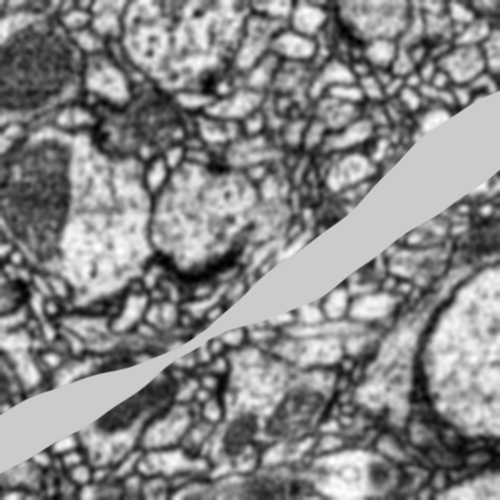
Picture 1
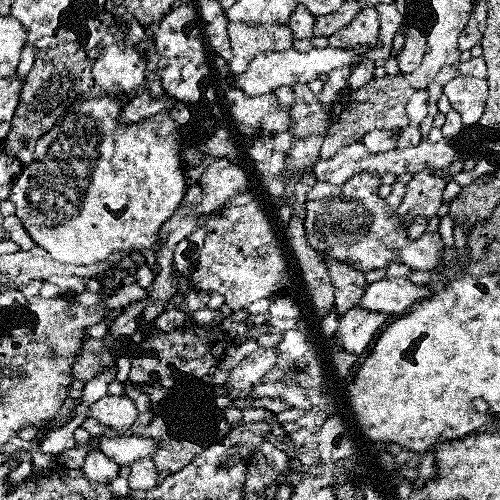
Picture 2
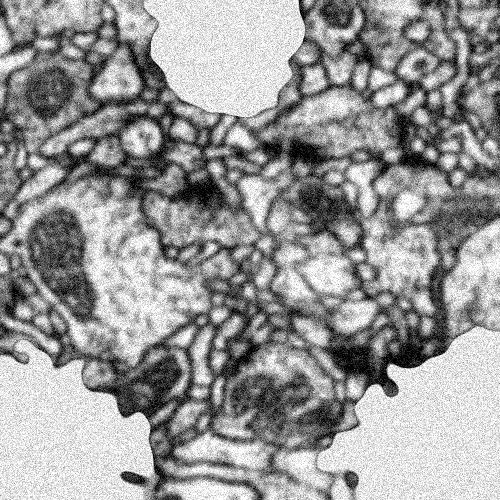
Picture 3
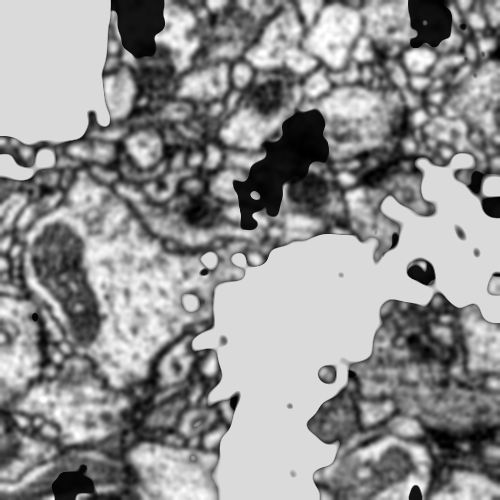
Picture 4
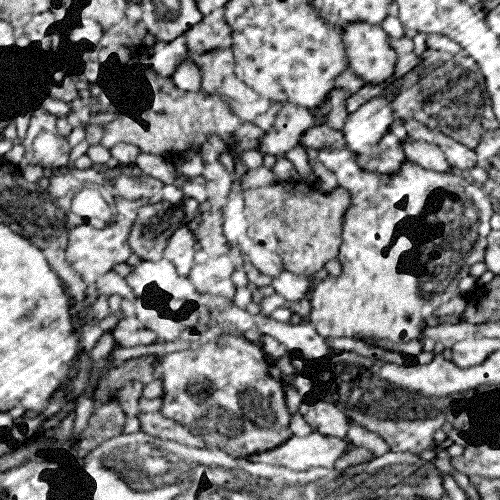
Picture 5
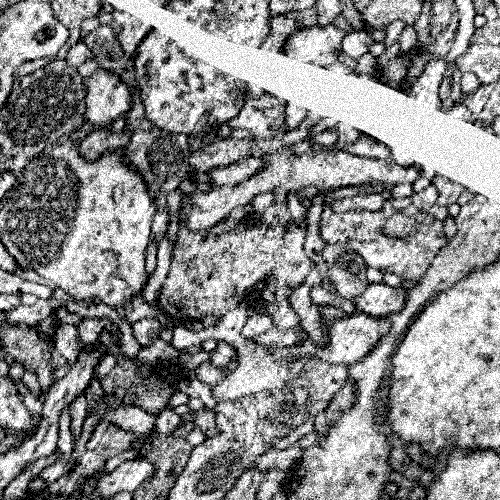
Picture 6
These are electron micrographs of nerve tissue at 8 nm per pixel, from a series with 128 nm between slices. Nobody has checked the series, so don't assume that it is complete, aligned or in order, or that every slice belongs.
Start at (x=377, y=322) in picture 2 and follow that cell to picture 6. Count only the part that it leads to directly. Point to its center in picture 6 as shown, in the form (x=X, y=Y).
(x=354, y=338)

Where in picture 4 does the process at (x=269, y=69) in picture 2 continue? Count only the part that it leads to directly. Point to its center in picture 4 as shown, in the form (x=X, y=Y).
(x=317, y=84)

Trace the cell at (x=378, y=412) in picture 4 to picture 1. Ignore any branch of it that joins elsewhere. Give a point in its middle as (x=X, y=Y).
(x=277, y=454)

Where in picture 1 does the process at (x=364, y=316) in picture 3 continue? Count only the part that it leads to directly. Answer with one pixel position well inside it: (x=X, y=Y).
(x=323, y=353)

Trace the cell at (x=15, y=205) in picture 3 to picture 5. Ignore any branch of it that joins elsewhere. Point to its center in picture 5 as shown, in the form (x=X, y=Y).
(x=426, y=154)

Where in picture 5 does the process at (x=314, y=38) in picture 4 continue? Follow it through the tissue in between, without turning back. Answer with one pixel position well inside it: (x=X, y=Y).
(x=167, y=13)

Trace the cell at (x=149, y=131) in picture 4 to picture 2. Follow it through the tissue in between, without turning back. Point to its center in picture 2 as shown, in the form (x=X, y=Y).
(x=121, y=70)

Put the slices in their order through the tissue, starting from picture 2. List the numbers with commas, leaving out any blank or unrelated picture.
2, 6, 1, 5, 3, 4

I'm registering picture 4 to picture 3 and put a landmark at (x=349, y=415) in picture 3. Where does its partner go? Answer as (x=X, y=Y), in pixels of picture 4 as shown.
(x=349, y=415)

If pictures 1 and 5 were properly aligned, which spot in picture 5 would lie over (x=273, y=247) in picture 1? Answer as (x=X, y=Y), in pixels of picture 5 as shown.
(x=217, y=261)

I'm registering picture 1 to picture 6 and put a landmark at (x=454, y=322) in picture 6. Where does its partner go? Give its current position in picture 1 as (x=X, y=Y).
(x=470, y=322)

